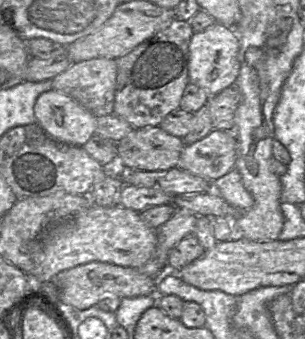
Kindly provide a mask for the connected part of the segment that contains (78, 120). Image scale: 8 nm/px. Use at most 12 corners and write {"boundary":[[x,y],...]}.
{"boundary":[[50,89],[34,105],[53,139],[83,146],[97,117]]}

